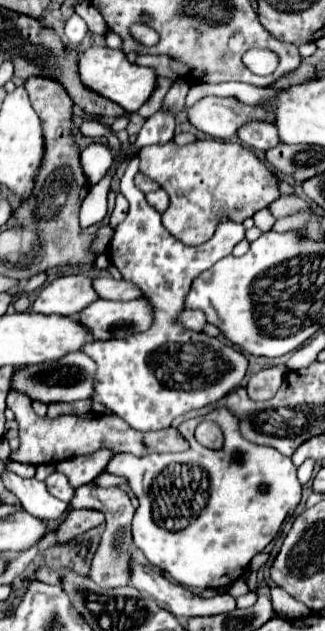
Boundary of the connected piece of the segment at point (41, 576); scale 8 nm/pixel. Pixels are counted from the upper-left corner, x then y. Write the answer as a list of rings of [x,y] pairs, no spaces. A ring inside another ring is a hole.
[[[39,568],[39,570],[35,572],[35,578],[37,578],[39,582],[45,582],[45,584],[59,584],[61,574],[55,572],[55,570],[51,570],[51,568]]]

